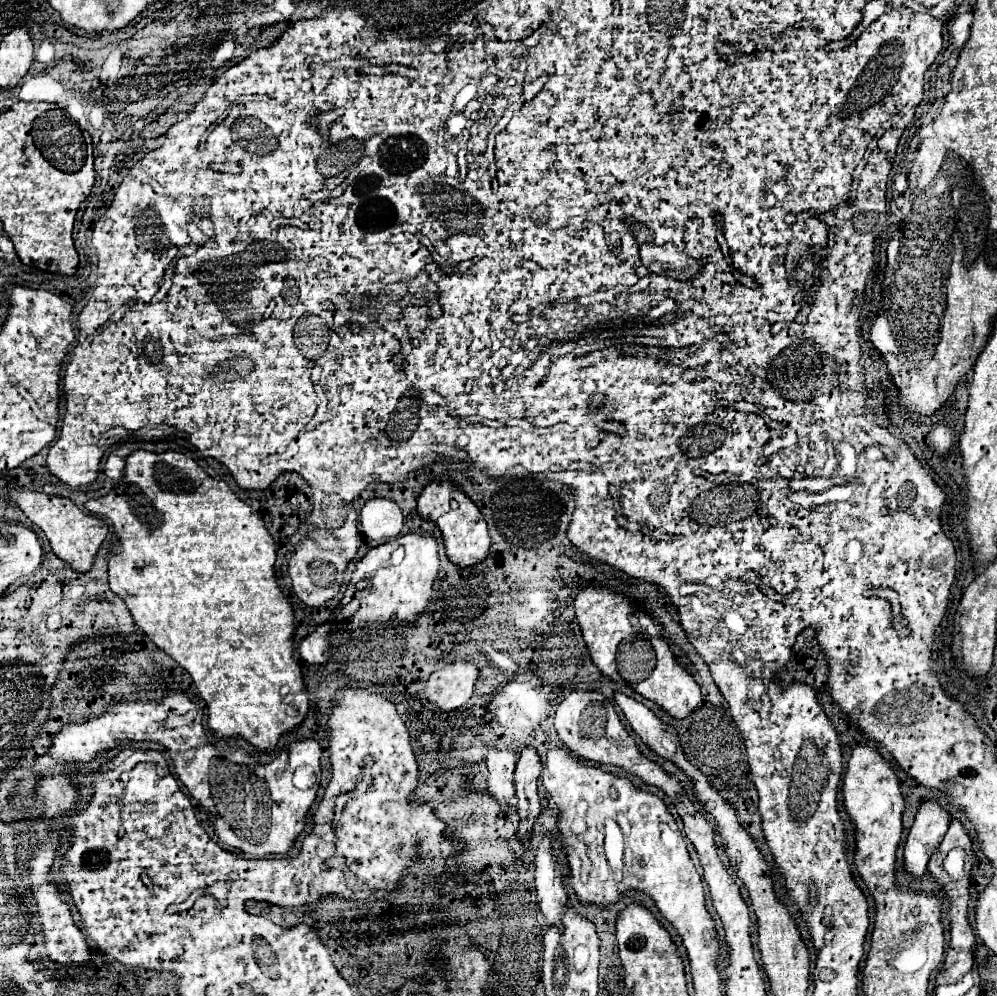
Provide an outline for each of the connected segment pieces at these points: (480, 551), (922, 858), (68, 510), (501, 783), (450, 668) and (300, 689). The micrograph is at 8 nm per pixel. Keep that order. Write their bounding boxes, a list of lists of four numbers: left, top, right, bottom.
[[418,482,492,568],[904,802,948,882],[12,490,108,574],[486,750,518,806],[424,662,478,712],[86,450,310,754]]

